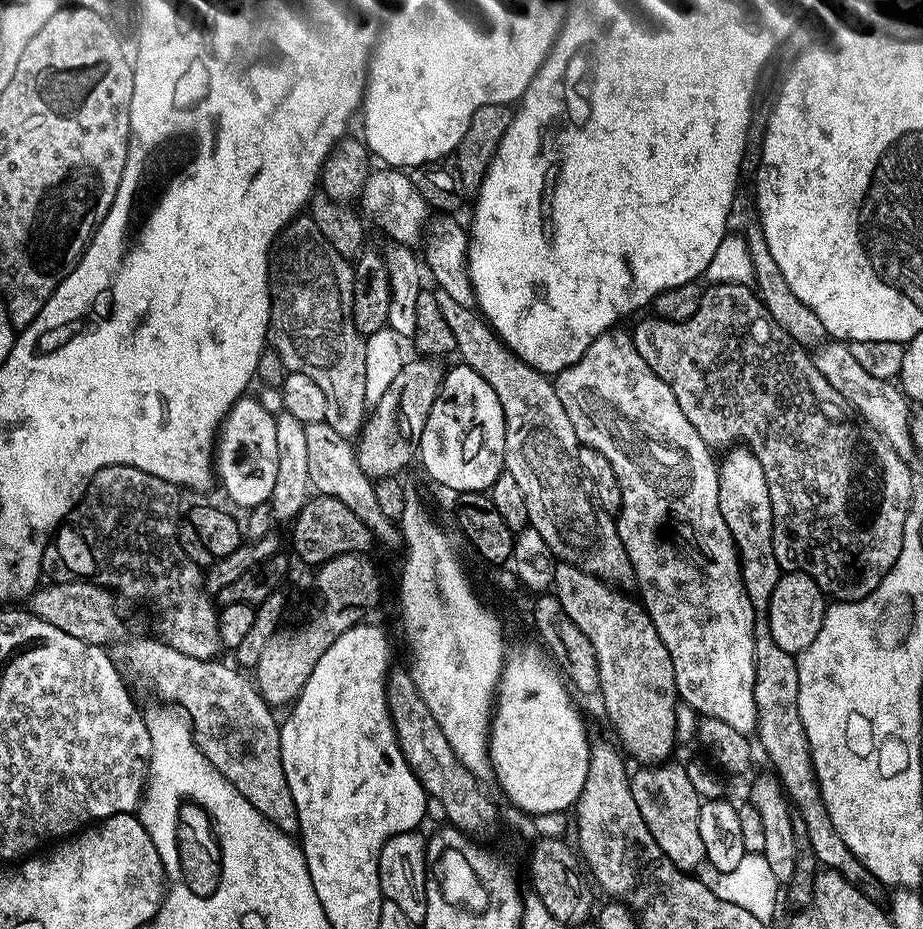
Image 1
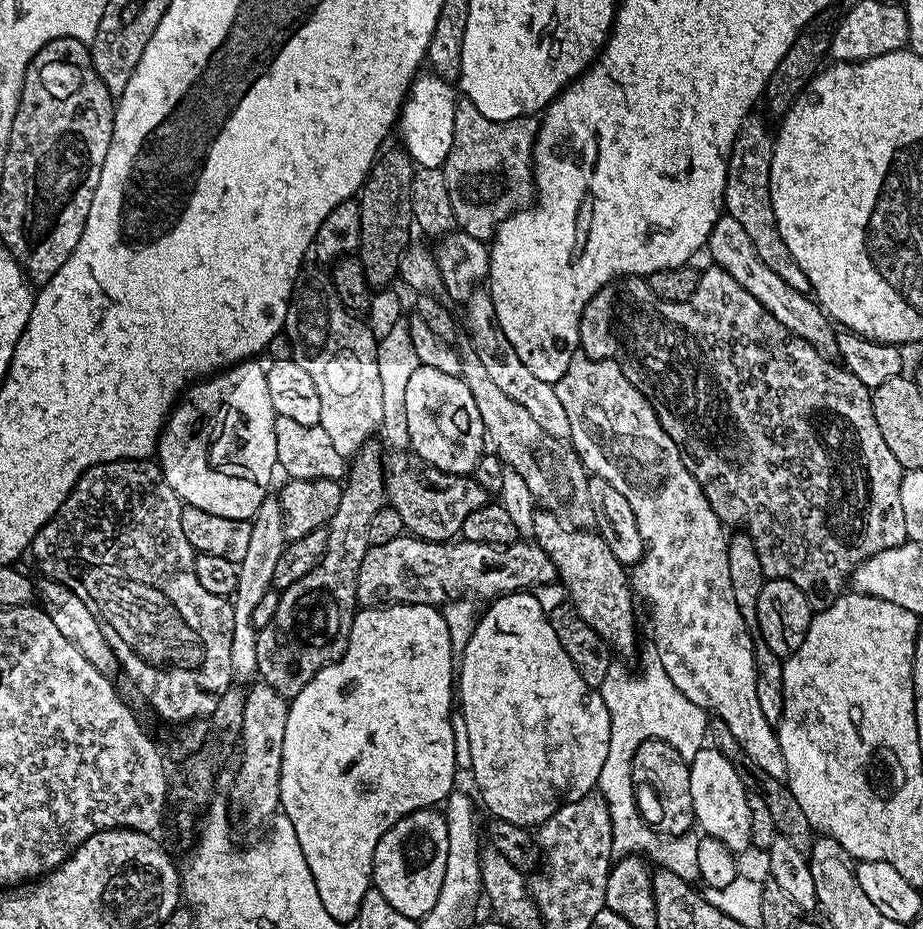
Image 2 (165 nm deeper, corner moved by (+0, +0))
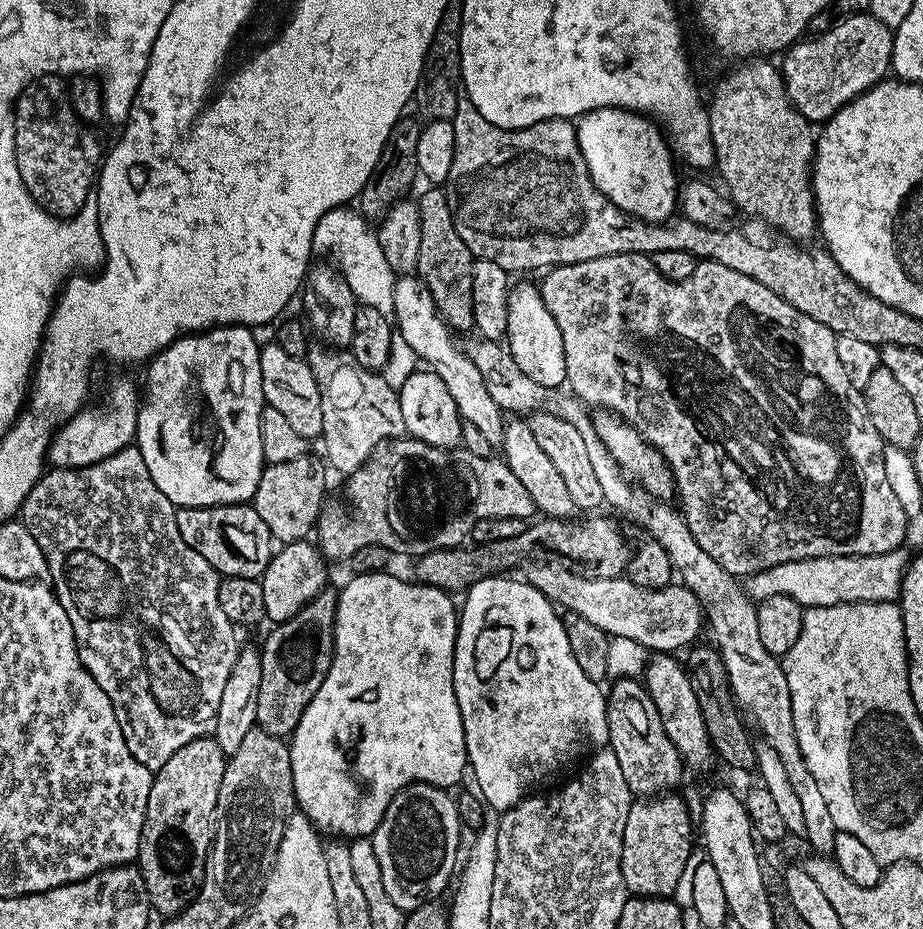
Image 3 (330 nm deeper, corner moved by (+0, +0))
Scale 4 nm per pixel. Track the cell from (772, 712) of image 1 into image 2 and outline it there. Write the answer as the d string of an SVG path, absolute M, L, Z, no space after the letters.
M746 534L731 537L728 540L728 561L730 562L730 586L734 586L734 598L738 602L738 610L742 610L742 618L750 630L752 645L756 647L756 689L758 690L758 706L762 706L762 714L772 725L780 723L780 715L784 709L784 665L781 657L774 655L766 647L766 638L762 638L762 626L758 626L758 594L762 594L762 586L766 579L762 570L762 562L758 562L758 550L754 550L752 539Z

